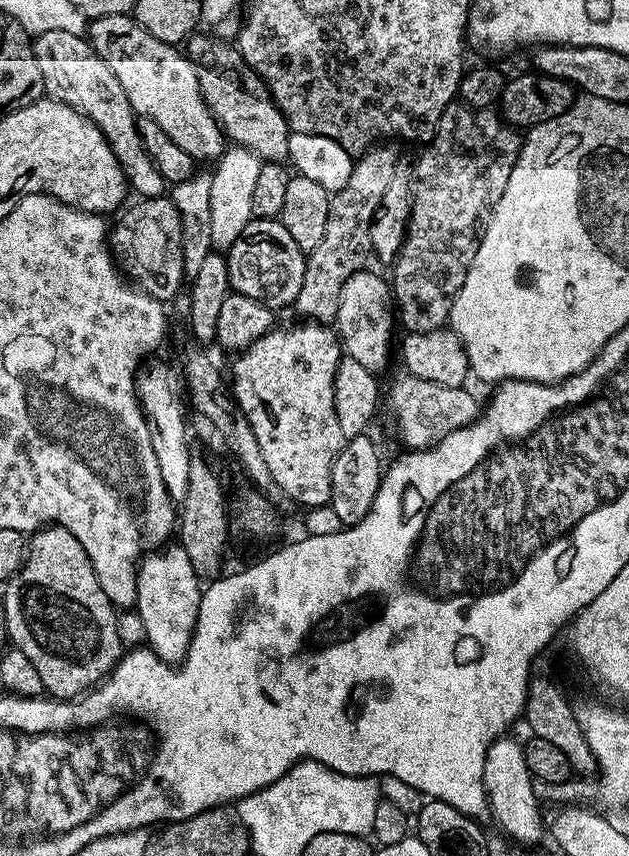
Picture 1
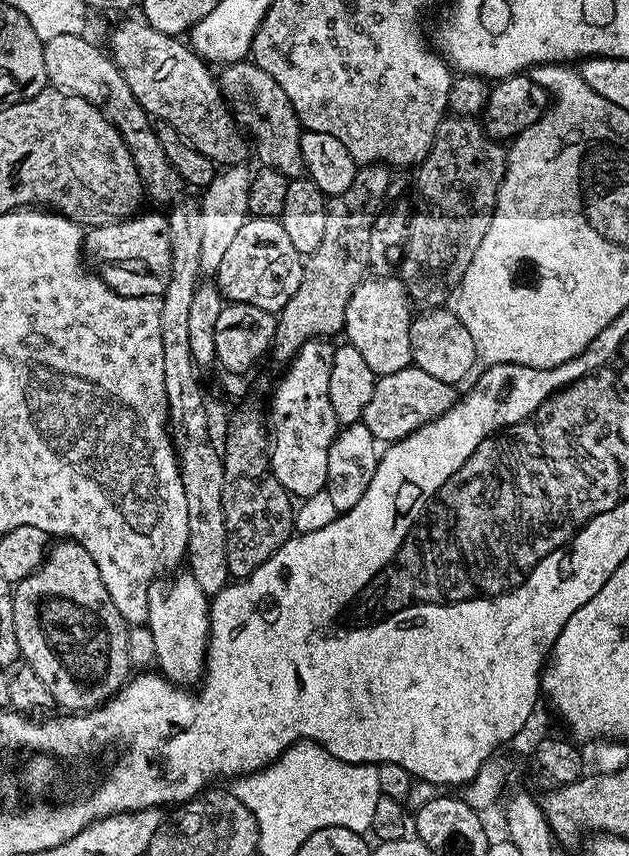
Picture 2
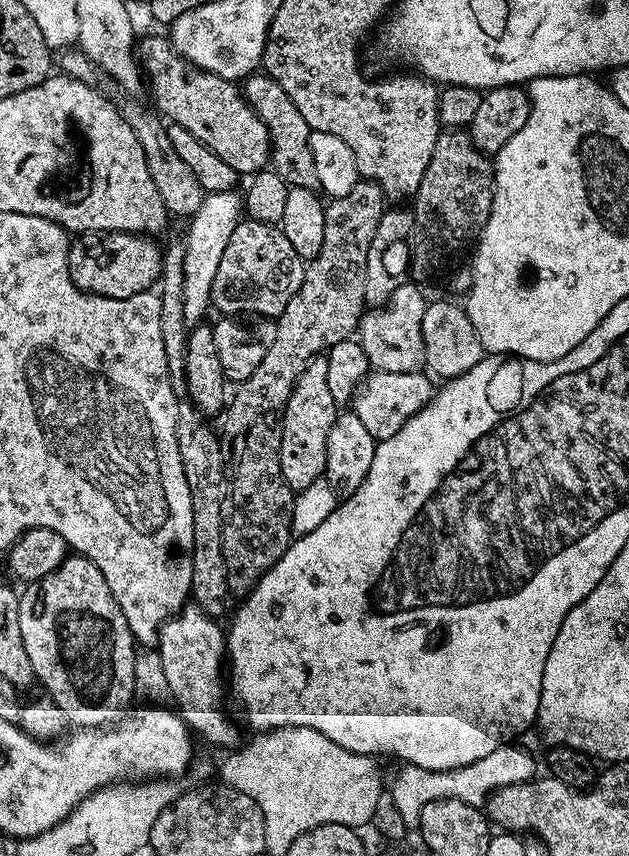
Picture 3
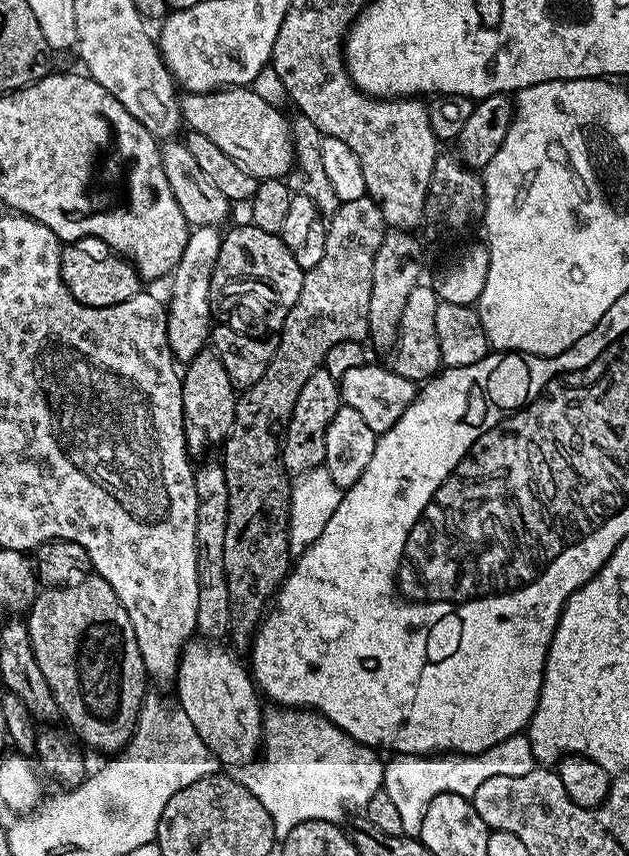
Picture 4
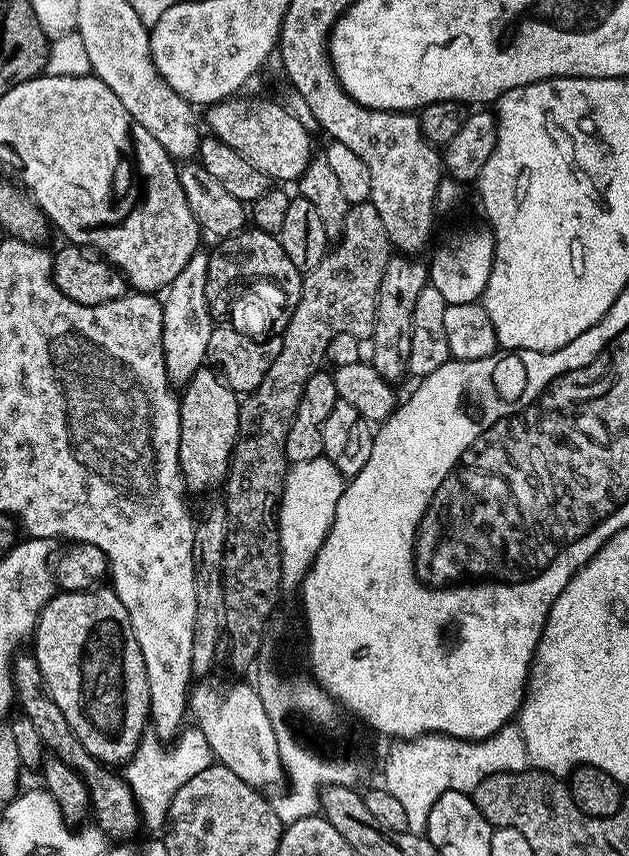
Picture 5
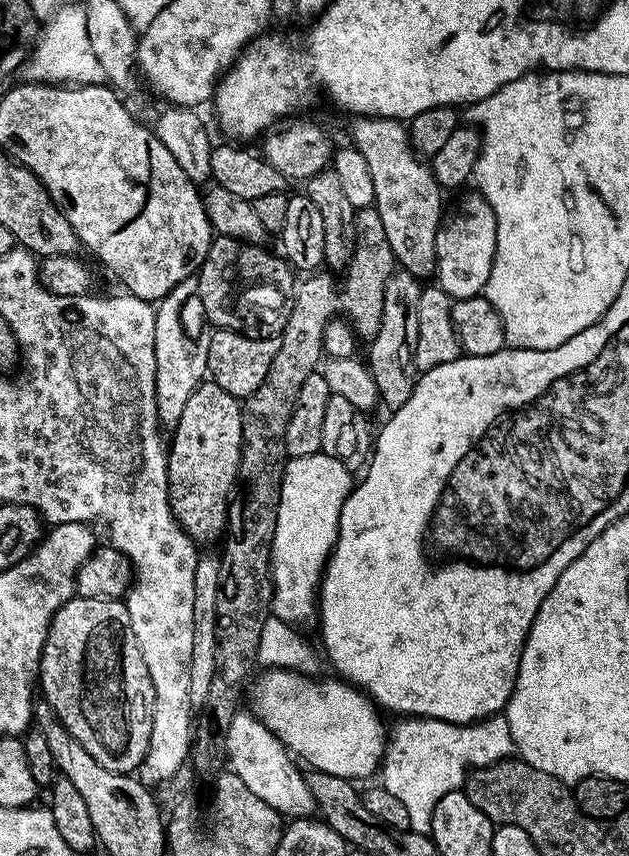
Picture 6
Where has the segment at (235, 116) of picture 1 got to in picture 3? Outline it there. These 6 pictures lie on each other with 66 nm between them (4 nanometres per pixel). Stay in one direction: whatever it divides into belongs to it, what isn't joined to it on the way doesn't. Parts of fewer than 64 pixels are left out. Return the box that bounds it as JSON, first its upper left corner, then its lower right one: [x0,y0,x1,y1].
[242,74,319,189]

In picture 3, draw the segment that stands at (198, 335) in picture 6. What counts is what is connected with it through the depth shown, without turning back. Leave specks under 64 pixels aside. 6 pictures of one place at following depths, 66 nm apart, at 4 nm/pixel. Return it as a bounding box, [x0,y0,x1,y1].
[182,191,242,326]

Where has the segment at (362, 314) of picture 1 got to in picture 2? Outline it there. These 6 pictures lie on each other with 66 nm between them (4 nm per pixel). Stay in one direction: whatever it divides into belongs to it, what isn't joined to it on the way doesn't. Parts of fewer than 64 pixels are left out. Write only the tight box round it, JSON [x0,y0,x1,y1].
[343,275,414,378]

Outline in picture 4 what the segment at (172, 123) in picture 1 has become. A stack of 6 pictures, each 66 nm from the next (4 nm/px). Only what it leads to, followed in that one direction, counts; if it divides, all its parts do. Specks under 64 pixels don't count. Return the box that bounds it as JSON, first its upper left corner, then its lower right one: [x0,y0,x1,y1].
[180,86,292,181]

